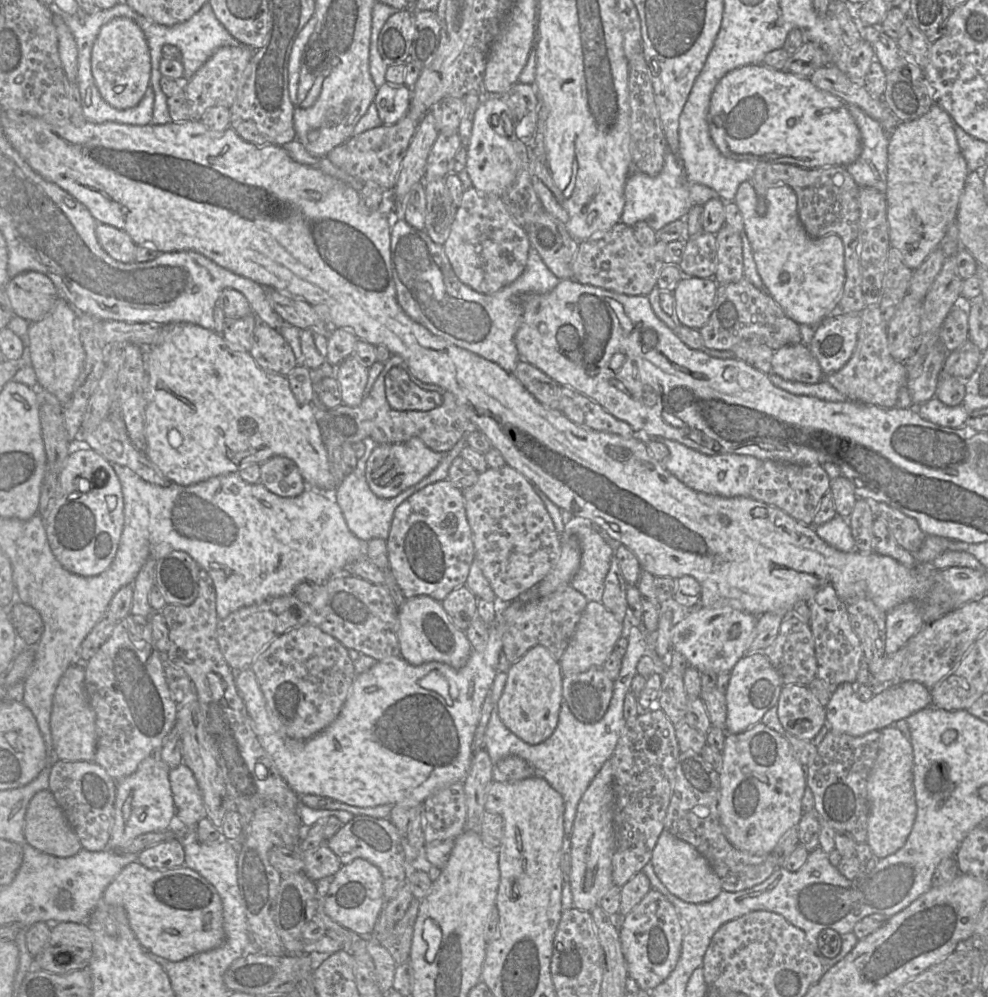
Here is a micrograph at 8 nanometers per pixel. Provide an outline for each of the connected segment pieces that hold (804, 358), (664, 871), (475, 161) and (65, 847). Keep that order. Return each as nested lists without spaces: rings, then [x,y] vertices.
[[[802,343],[787,345],[774,351],[771,366],[773,374],[788,381],[814,384],[826,376],[809,347]]]
[[[663,830],[653,850],[651,863],[654,872],[664,886],[676,897],[688,903],[709,902],[718,896],[722,889],[721,881],[708,860],[688,842]]]
[[[486,96],[481,99],[474,113],[471,136],[467,149],[465,170],[472,182],[473,188],[481,194],[495,194],[501,197],[512,185],[519,170],[519,154],[514,141],[507,137],[499,116],[507,113],[508,106],[500,96]]]
[[[49,789],[38,791],[29,801],[24,835],[34,848],[57,857],[74,856],[82,849],[77,834]]]

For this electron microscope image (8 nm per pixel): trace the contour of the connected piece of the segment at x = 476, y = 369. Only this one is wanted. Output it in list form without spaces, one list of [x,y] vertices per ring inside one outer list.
[[[3,110],[2,115],[1,115],[1,124],[2,124],[3,132],[4,132],[5,136],[6,136],[6,138],[8,139],[8,141],[10,142],[10,144],[18,151],[18,153],[20,154],[20,156],[31,166],[31,168],[32,168],[34,171],[36,171],[38,174],[40,174],[40,175],[41,175],[43,178],[45,178],[46,180],[57,184],[59,187],[61,187],[63,190],[65,190],[66,192],[68,192],[71,196],[73,196],[78,202],[80,202],[82,205],[84,205],[84,206],[88,209],[88,211],[90,212],[90,214],[92,215],[92,217],[97,221],[97,223],[99,223],[99,224],[106,224],[106,225],[108,225],[108,226],[112,226],[112,227],[114,227],[114,228],[117,228],[118,230],[121,230],[121,231],[125,232],[126,234],[128,234],[129,237],[132,239],[132,241],[133,241],[137,246],[152,246],[152,247],[153,247],[154,249],[156,249],[159,253],[182,252],[182,251],[193,251],[193,252],[199,253],[199,254],[205,256],[206,258],[210,259],[211,261],[213,261],[213,262],[214,262],[215,264],[217,264],[218,266],[220,266],[220,267],[222,267],[222,268],[224,268],[224,269],[226,269],[226,270],[229,270],[229,271],[231,271],[231,272],[233,272],[233,273],[235,273],[235,274],[237,274],[237,275],[239,275],[239,276],[242,276],[242,277],[245,277],[245,278],[247,278],[247,279],[250,279],[250,280],[252,280],[252,281],[260,284],[261,286],[265,287],[266,289],[275,289],[275,290],[279,291],[280,293],[285,293],[285,294],[288,294],[288,295],[290,295],[290,296],[293,296],[294,298],[299,298],[299,299],[302,299],[302,300],[306,301],[308,304],[310,304],[310,305],[313,307],[313,309],[315,310],[315,312],[316,312],[316,313],[319,315],[319,317],[327,324],[328,327],[331,327],[331,328],[333,328],[333,329],[339,329],[339,328],[348,329],[348,330],[350,330],[351,332],[353,332],[353,334],[358,338],[358,340],[366,341],[366,342],[368,342],[368,343],[370,343],[370,344],[372,344],[372,345],[374,345],[374,346],[383,345],[383,346],[385,346],[385,347],[391,352],[392,355],[399,355],[399,356],[401,356],[401,357],[403,358],[403,360],[405,361],[405,363],[407,364],[410,372],[412,373],[412,375],[413,375],[414,377],[416,377],[417,379],[419,379],[419,380],[420,380],[421,382],[423,382],[423,383],[435,384],[435,385],[438,385],[438,386],[442,387],[444,390],[446,390],[446,391],[448,391],[448,392],[451,392],[451,393],[455,396],[457,404],[464,409],[464,412],[465,412],[466,416],[469,418],[469,420],[471,421],[471,423],[474,424],[474,425],[476,425],[477,428],[478,428],[478,430],[480,430],[482,433],[484,433],[484,434],[486,435],[486,437],[487,437],[488,440],[490,441],[492,447],[495,448],[495,449],[497,449],[497,450],[501,453],[501,455],[503,456],[506,464],[509,465],[509,466],[511,466],[512,468],[514,468],[514,469],[517,470],[518,472],[520,472],[520,473],[521,473],[523,476],[525,476],[532,484],[536,485],[557,507],[559,507],[559,508],[562,509],[562,510],[566,510],[566,511],[570,512],[570,513],[571,513],[573,516],[575,516],[575,517],[582,517],[582,518],[585,518],[585,519],[587,519],[587,520],[589,520],[589,521],[597,524],[599,527],[601,527],[601,528],[607,533],[609,539],[610,539],[614,544],[624,545],[624,546],[627,547],[629,550],[631,550],[631,551],[634,553],[634,555],[637,557],[641,569],[642,569],[642,570],[645,570],[645,571],[647,571],[647,572],[649,572],[649,573],[651,573],[651,574],[654,575],[655,577],[671,577],[671,578],[674,578],[674,579],[678,579],[678,578],[680,578],[680,577],[682,577],[682,576],[685,576],[685,575],[689,575],[689,576],[694,577],[694,578],[699,582],[699,584],[701,585],[701,596],[700,596],[700,599],[699,599],[698,604],[697,604],[695,607],[693,607],[693,609],[695,609],[695,608],[700,608],[700,607],[711,607],[711,606],[713,606],[713,605],[731,604],[731,605],[739,605],[742,610],[744,610],[744,611],[746,611],[746,612],[748,612],[748,613],[750,613],[750,614],[753,614],[753,615],[755,615],[755,616],[759,616],[759,615],[761,615],[761,614],[763,614],[763,613],[766,613],[766,612],[775,612],[775,613],[780,613],[780,614],[783,614],[784,616],[787,616],[788,614],[791,614],[791,613],[793,612],[793,607],[794,607],[794,605],[795,605],[798,601],[800,601],[800,600],[806,601],[809,597],[813,596],[813,595],[817,592],[817,588],[818,588],[818,587],[823,587],[823,586],[825,586],[825,585],[832,585],[832,586],[834,587],[834,589],[836,590],[836,593],[837,593],[838,597],[839,597],[845,604],[847,604],[847,603],[853,603],[853,602],[855,602],[856,600],[858,600],[858,599],[860,599],[860,598],[864,598],[865,596],[867,596],[869,599],[871,599],[871,600],[874,602],[874,604],[875,604],[879,609],[881,609],[881,610],[883,610],[883,611],[885,611],[885,612],[888,612],[889,610],[891,610],[891,609],[894,608],[895,606],[897,606],[897,605],[899,605],[899,604],[901,604],[901,603],[903,603],[903,602],[905,602],[905,601],[909,601],[909,600],[922,601],[923,604],[924,604],[924,607],[923,607],[923,609],[922,609],[922,616],[923,616],[924,624],[932,623],[932,622],[934,622],[935,620],[937,620],[938,618],[942,617],[943,615],[945,615],[945,614],[951,612],[952,610],[954,610],[954,609],[951,609],[951,601],[950,601],[950,604],[946,604],[945,602],[926,602],[926,600],[927,600],[927,598],[928,598],[928,595],[929,595],[929,593],[930,593],[930,591],[931,591],[931,589],[932,589],[932,586],[933,586],[933,575],[934,575],[934,572],[937,571],[937,570],[935,570],[933,567],[931,567],[930,565],[917,565],[917,567],[915,567],[915,568],[908,568],[908,567],[904,566],[903,564],[899,563],[898,561],[896,561],[894,558],[892,558],[892,557],[890,557],[890,556],[878,554],[878,553],[876,553],[876,552],[874,552],[874,551],[871,552],[871,553],[869,553],[869,554],[862,554],[862,553],[858,552],[857,550],[853,550],[853,551],[850,551],[850,552],[842,552],[842,551],[839,551],[839,550],[837,550],[836,548],[830,546],[830,545],[827,544],[824,540],[822,540],[822,539],[817,535],[817,533],[816,533],[813,525],[805,525],[805,524],[803,524],[803,523],[795,520],[795,519],[792,518],[790,515],[788,515],[787,513],[785,513],[784,511],[782,511],[781,509],[779,509],[779,508],[777,508],[777,507],[775,507],[775,506],[766,504],[766,503],[764,503],[764,502],[762,502],[762,501],[759,501],[759,500],[755,500],[755,499],[753,499],[753,498],[751,498],[751,497],[737,496],[737,497],[727,498],[727,497],[722,497],[722,496],[718,496],[718,495],[712,495],[712,494],[706,494],[706,493],[702,493],[702,492],[697,492],[697,491],[689,488],[689,487],[686,486],[685,484],[683,484],[681,481],[679,481],[675,476],[673,476],[670,472],[668,472],[668,471],[664,468],[664,466],[663,466],[663,464],[662,464],[661,462],[655,460],[655,459],[651,456],[651,454],[650,454],[649,451],[648,451],[647,445],[646,445],[646,439],[645,439],[645,437],[642,437],[642,436],[621,437],[621,436],[618,436],[618,435],[615,435],[615,434],[612,434],[612,433],[603,432],[603,431],[596,431],[596,430],[593,430],[593,429],[591,429],[591,428],[582,427],[582,426],[580,426],[580,425],[577,425],[577,424],[574,423],[573,421],[569,420],[569,419],[568,419],[562,412],[560,412],[559,410],[549,409],[549,408],[545,407],[544,405],[542,405],[540,402],[538,402],[538,401],[528,392],[528,390],[518,381],[518,379],[517,379],[512,373],[509,373],[509,372],[505,371],[505,370],[502,369],[498,364],[496,364],[496,363],[494,363],[494,362],[492,362],[492,361],[490,361],[490,360],[487,360],[487,359],[485,359],[485,358],[483,358],[483,357],[481,357],[481,356],[479,356],[479,355],[477,355],[477,354],[475,354],[475,353],[473,353],[473,352],[470,352],[470,351],[468,351],[468,350],[466,350],[466,349],[457,347],[457,346],[455,346],[455,345],[447,342],[446,340],[444,340],[444,339],[441,338],[441,337],[438,337],[438,336],[433,335],[427,328],[425,328],[424,326],[422,326],[422,325],[418,324],[417,322],[415,322],[414,320],[412,320],[412,319],[403,311],[403,309],[400,307],[400,305],[399,305],[398,302],[397,302],[395,283],[394,283],[394,280],[393,280],[393,277],[392,277],[392,269],[391,269],[391,252],[390,252],[391,221],[390,221],[390,217],[386,216],[385,214],[382,214],[382,213],[379,212],[379,211],[374,211],[374,212],[372,212],[372,213],[370,213],[370,214],[363,214],[363,213],[361,213],[361,212],[360,212],[360,196],[359,196],[359,192],[357,192],[355,189],[353,189],[353,188],[350,187],[349,185],[343,183],[342,181],[340,181],[340,180],[338,180],[338,179],[336,179],[336,178],[334,178],[334,177],[332,177],[332,176],[330,176],[330,175],[328,175],[328,174],[323,173],[321,170],[319,170],[319,169],[317,169],[317,168],[314,168],[314,167],[311,167],[311,166],[308,166],[308,165],[299,164],[299,163],[295,162],[295,161],[288,155],[288,153],[286,152],[286,150],[285,150],[283,147],[281,147],[281,146],[275,146],[275,145],[262,145],[262,146],[257,146],[257,145],[255,145],[255,144],[252,144],[252,143],[249,143],[249,142],[243,140],[231,127],[228,127],[228,128],[227,128],[226,130],[224,130],[224,131],[216,132],[216,131],[209,130],[209,129],[206,128],[200,121],[195,121],[195,120],[191,120],[191,121],[188,121],[188,122],[179,122],[179,123],[170,122],[170,123],[165,124],[165,125],[153,125],[153,124],[149,124],[149,125],[146,125],[146,126],[134,126],[134,125],[118,124],[118,123],[113,123],[113,122],[106,122],[106,123],[102,123],[102,124],[94,124],[94,123],[87,122],[84,126],[81,126],[81,127],[75,126],[75,125],[73,125],[72,123],[68,123],[68,124],[61,125],[61,126],[56,126],[56,125],[49,124],[49,123],[46,122],[45,120],[43,120],[43,119],[41,119],[41,118],[39,118],[39,117],[33,116],[33,115],[31,115],[31,114],[28,114],[28,113],[16,112],[16,111],[13,111],[13,110]]]

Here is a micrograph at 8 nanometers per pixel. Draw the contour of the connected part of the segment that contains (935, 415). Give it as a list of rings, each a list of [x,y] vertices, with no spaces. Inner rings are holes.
[[[936,397],[921,404],[917,411],[919,415],[932,423],[943,427],[959,428],[965,425],[969,412],[963,405],[949,407]]]

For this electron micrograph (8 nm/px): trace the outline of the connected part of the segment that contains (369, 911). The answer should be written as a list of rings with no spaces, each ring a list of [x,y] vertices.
[[[357,858],[342,865],[324,897],[321,898],[324,912],[335,922],[361,936],[372,936],[375,923],[386,904],[383,896],[383,877],[375,865]]]

